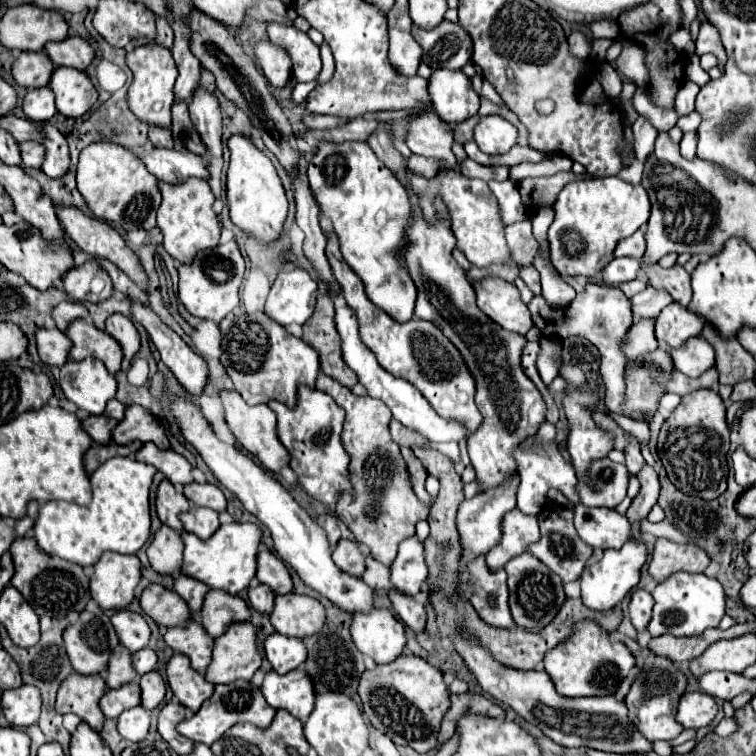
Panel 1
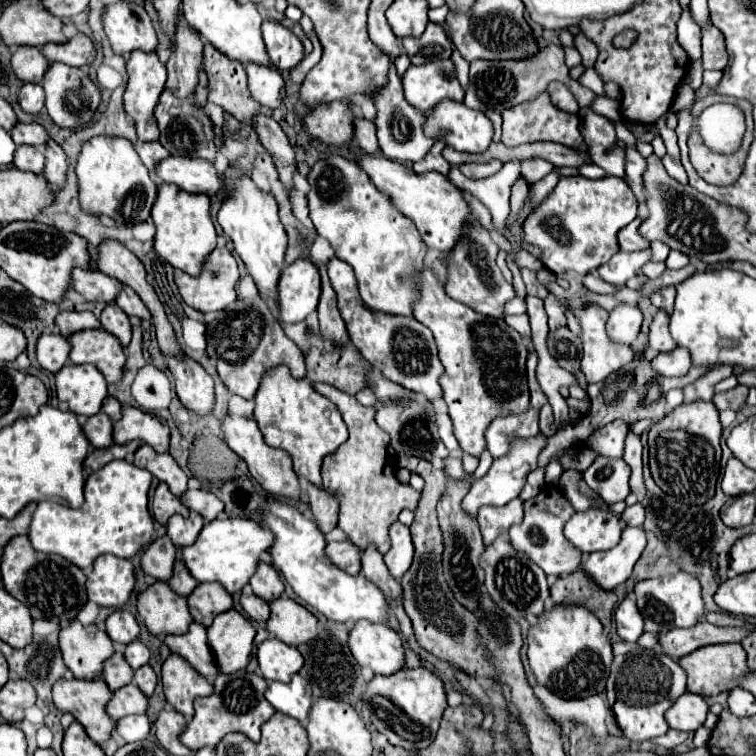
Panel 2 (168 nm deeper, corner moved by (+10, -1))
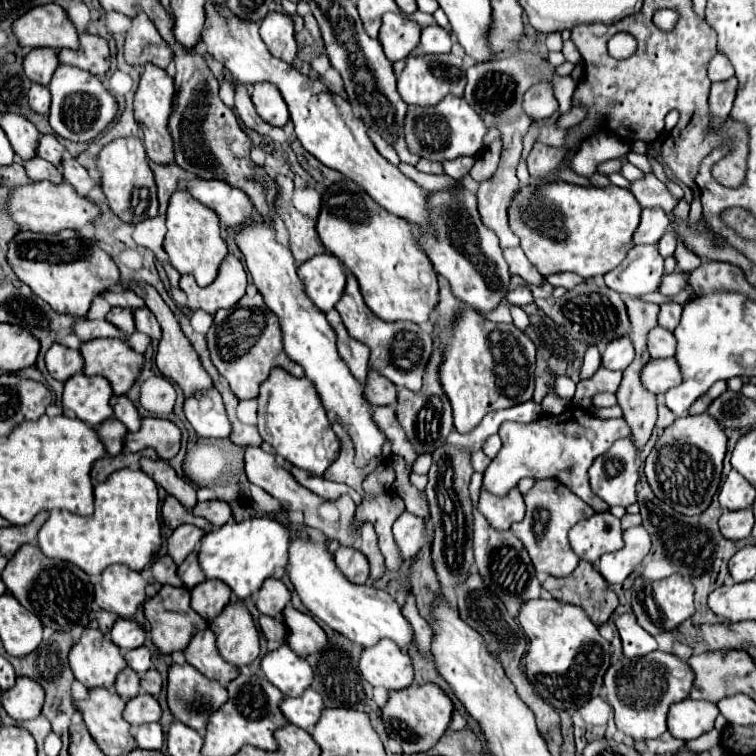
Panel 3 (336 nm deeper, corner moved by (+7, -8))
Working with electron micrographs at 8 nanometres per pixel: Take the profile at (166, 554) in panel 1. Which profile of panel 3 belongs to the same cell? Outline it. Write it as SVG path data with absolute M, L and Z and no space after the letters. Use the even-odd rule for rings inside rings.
M163 556L163 558L159 558L157 562L153 562L151 570L153 570L153 578L155 578L159 584L181 586L181 582L179 582L179 578L177 578L177 566L175 566L175 562L173 562L169 556Z

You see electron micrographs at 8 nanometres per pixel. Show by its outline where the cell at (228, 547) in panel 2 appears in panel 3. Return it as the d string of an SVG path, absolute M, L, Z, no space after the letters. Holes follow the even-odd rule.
M251 518L243 522L227 522L221 528L203 536L199 546L199 566L205 578L225 582L233 594L243 600L255 594L263 580L273 574L277 566L287 566L289 532L271 518Z

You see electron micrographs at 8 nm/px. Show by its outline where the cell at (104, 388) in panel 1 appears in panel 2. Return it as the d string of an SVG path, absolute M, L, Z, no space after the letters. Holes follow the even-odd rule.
M64 365L56 373L58 401L66 403L76 415L96 415L102 407L106 391L106 379L94 365Z

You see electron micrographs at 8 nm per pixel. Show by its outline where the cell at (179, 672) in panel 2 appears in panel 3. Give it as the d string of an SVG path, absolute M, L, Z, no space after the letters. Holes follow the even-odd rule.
M173 664L169 668L169 682L167 682L167 702L169 702L169 710L173 712L173 716L177 720L181 720L183 724L187 724L189 728L197 730L199 734L203 734L207 718L211 712L215 712L219 706L223 706L227 702L227 690L215 682L215 680L207 680L203 674L199 674L199 670L195 670L191 664Z

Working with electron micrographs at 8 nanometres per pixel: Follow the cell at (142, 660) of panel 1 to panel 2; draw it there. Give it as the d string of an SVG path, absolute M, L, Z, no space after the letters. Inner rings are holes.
M132 641L132 643L126 645L124 657L126 657L126 661L130 663L132 669L138 669L138 667L142 667L142 665L148 663L148 659L150 659L150 651L148 651L148 647L146 647L144 643L140 643L140 641Z

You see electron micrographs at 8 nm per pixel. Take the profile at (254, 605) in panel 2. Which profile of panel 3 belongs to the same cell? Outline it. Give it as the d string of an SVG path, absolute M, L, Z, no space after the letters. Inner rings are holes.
M259 616L259 626L265 634L267 640L277 640L277 642L283 642L285 640L285 624L277 618L271 618L271 616Z

